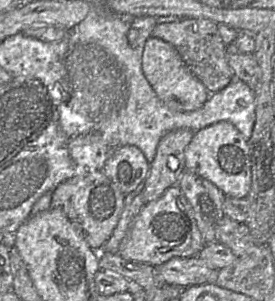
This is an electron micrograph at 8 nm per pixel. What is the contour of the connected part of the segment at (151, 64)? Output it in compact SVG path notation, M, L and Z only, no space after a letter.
M149 37L142 54L142 72L157 97L169 109L178 112L190 112L201 108L209 98L205 86L186 66L178 51L168 42Z

